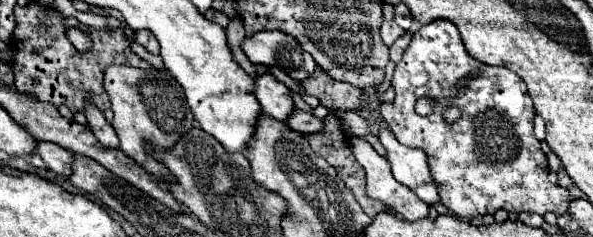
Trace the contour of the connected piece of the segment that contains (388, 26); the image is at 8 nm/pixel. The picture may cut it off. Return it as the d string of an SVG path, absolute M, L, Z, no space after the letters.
M384 21L382 23L382 27L380 27L380 37L382 37L382 41L390 47L398 37L402 37L404 35L404 29L402 27L398 27L394 21Z

